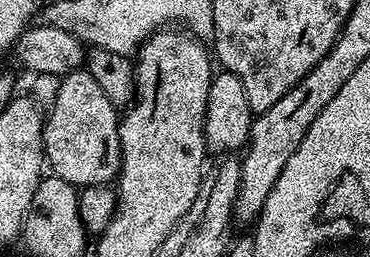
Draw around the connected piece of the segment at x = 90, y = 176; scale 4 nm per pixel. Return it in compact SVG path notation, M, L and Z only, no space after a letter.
M81 67L73 73L59 78L60 86L56 98L50 103L52 114L47 114L44 123L44 159L47 168L55 176L66 179L66 183L83 187L86 185L108 185L120 176L120 122L115 105L106 99L106 91L94 83L94 79Z

